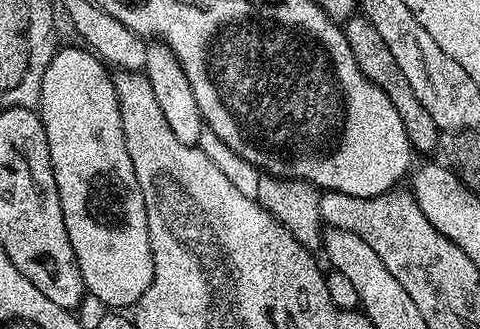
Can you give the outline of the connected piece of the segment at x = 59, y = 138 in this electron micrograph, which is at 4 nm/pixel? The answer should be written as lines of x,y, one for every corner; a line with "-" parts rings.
62,45
58,49
57,55
51,60
51,64
47,64
47,72
43,75
43,92
41,93
39,113
47,132
47,144
51,152
55,184
59,188
59,204
63,204
63,224
67,224
67,236
71,236
71,248
75,248
75,256
79,260
79,272
83,272
85,289
92,297
94,294
99,301
106,302
109,305
106,307
129,308
141,299
143,292
147,292
147,288
153,279
153,253
147,232
147,208
143,204
143,192
139,192
139,180
135,176
135,164
131,164
131,156
127,156
127,144
121,123
121,109
110,71
92,50
82,48
80,45
77,46

